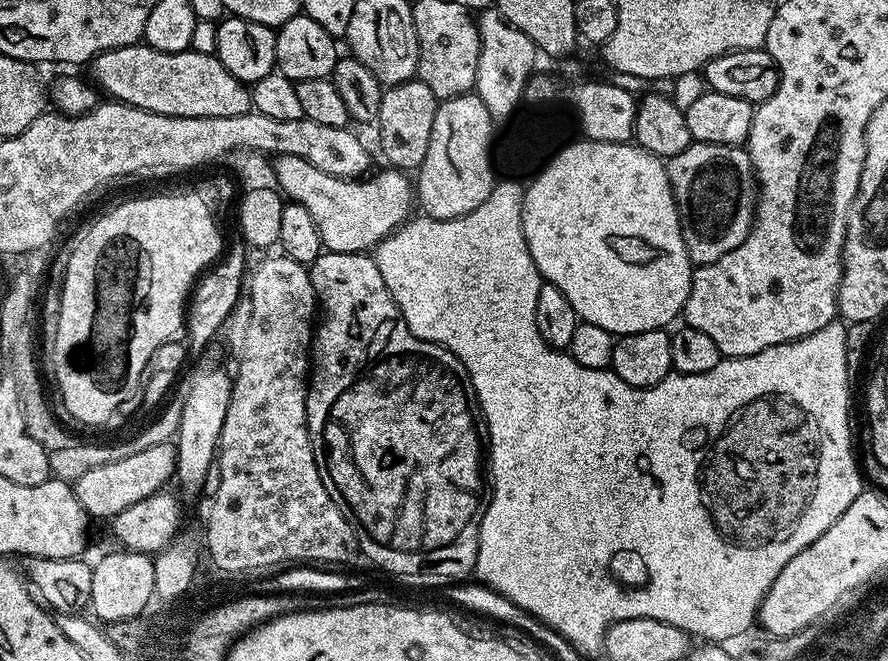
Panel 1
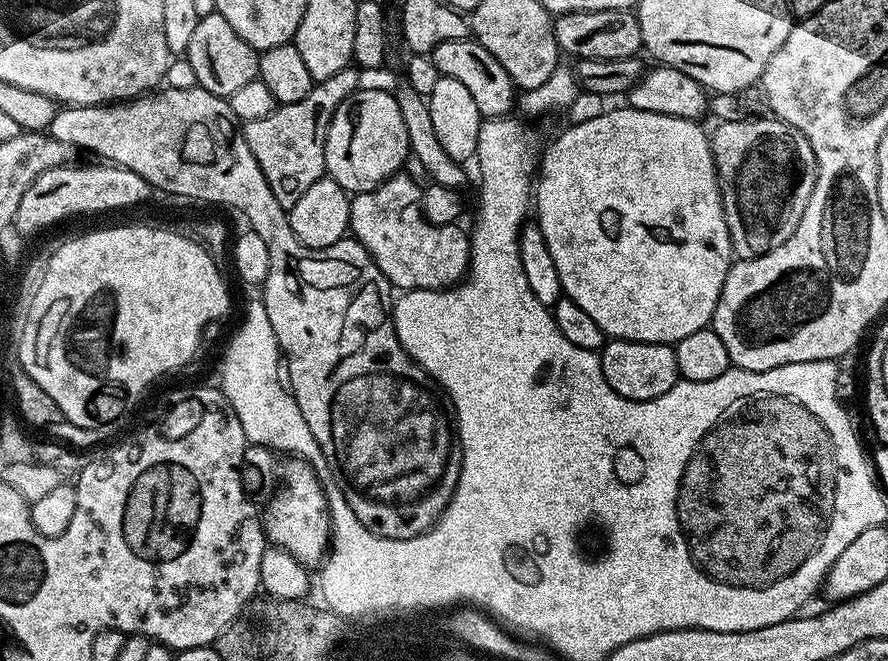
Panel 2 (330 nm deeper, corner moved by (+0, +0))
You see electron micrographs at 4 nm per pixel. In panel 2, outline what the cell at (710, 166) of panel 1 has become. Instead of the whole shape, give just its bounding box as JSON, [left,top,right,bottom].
[710,118,816,260]

